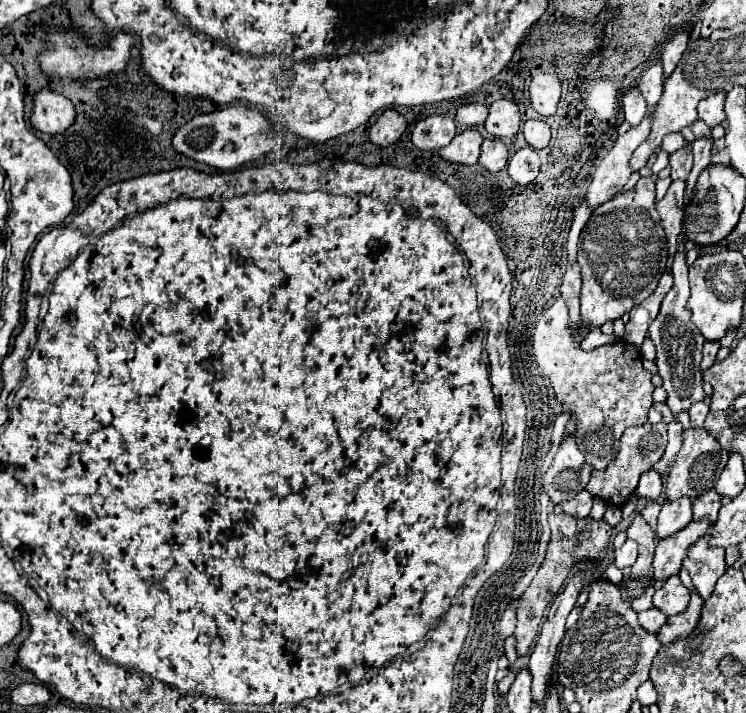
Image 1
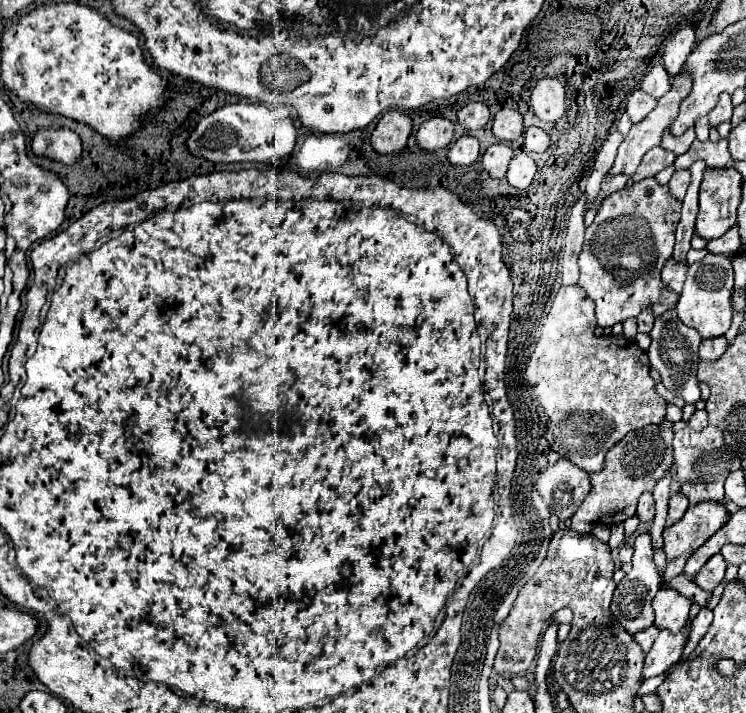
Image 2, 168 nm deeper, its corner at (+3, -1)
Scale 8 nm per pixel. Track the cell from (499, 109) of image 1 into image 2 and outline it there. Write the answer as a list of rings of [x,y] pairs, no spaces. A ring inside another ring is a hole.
[[[503,108],[493,118],[493,134],[501,142],[513,142],[523,132],[523,116],[517,110]]]

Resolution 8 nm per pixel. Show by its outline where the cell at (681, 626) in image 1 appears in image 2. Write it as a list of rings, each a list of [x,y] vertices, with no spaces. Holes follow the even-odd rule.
[[[683,628],[679,634],[671,634],[669,630],[661,630],[651,652],[645,658],[645,666],[643,666],[643,680],[665,674],[671,666],[675,666],[681,658],[683,652],[683,644],[685,644],[685,632],[687,628]]]

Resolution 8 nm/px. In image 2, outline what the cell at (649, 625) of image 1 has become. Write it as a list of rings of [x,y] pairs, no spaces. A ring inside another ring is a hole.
[[[649,626],[649,628],[645,628],[645,630],[641,630],[641,632],[635,634],[635,640],[637,640],[637,644],[641,646],[641,650],[643,650],[645,654],[647,654],[649,648],[653,646],[657,634],[659,634],[659,628],[657,628],[657,626]]]

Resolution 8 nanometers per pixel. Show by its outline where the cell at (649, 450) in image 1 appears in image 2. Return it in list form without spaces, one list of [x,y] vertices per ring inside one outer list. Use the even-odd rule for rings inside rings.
[[[645,426],[637,432],[629,432],[621,442],[617,442],[603,462],[603,470],[589,474],[591,492],[571,518],[571,530],[577,534],[589,534],[595,524],[613,526],[635,516],[637,500],[643,492],[653,492],[653,484],[665,476],[673,466],[673,430],[663,430],[659,426]],[[627,448],[627,450],[621,450]]]

